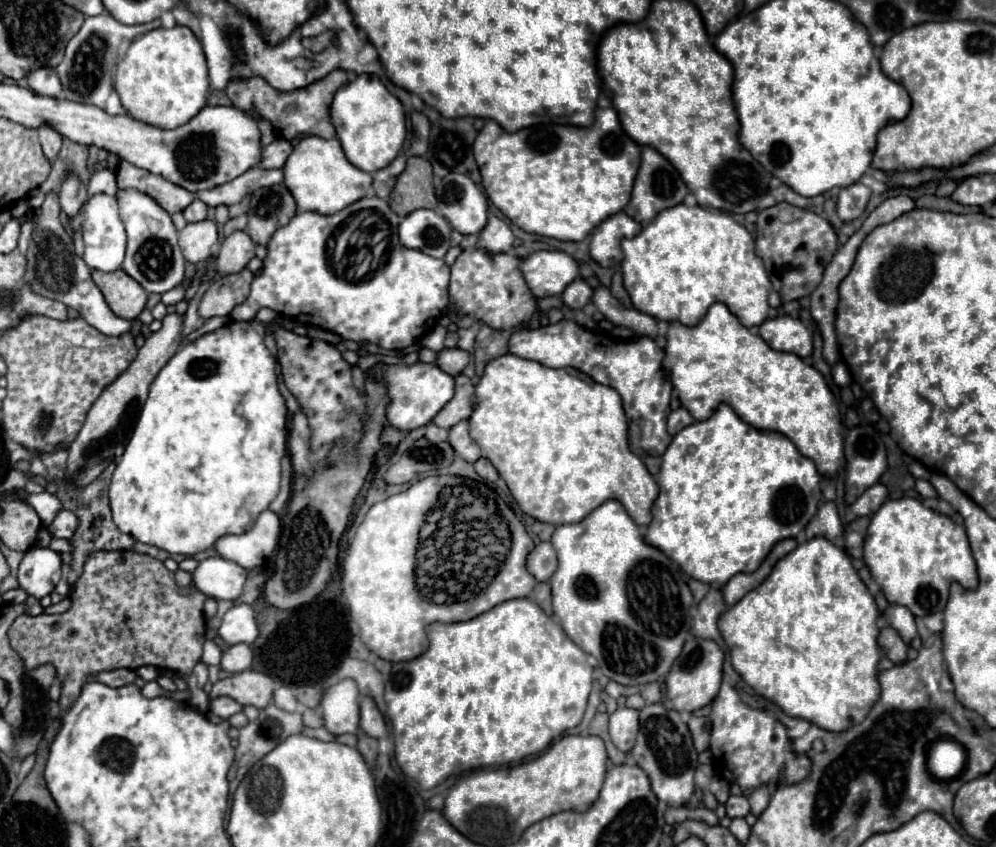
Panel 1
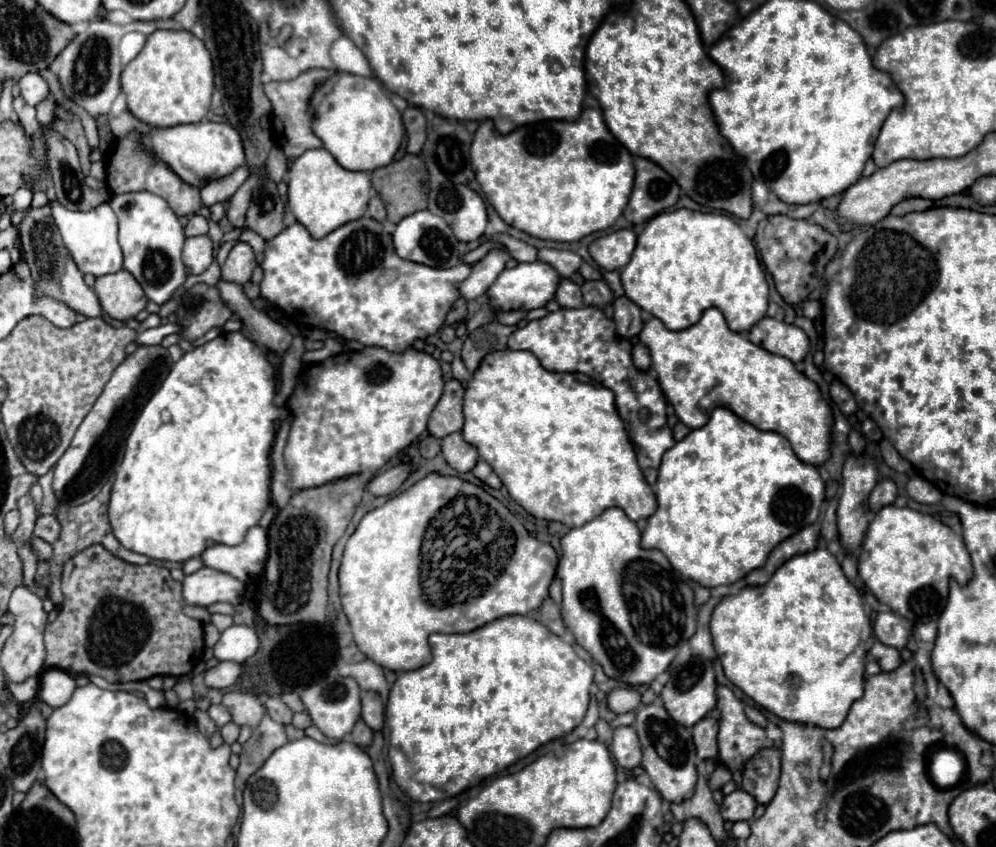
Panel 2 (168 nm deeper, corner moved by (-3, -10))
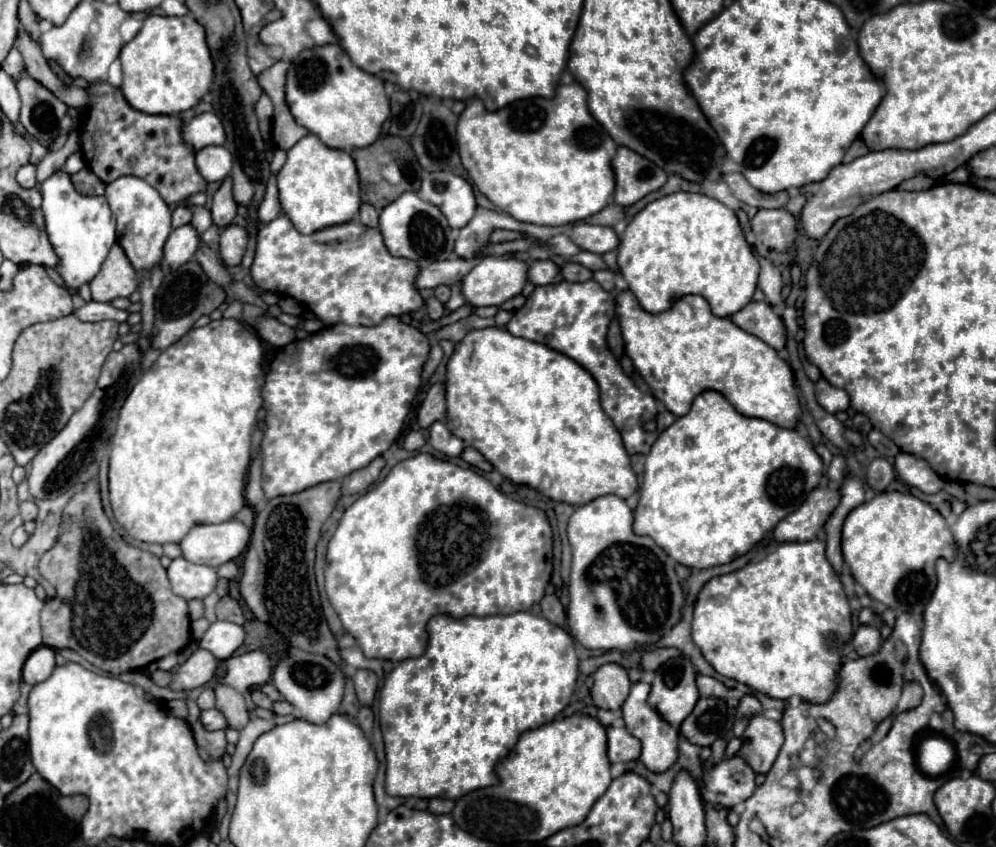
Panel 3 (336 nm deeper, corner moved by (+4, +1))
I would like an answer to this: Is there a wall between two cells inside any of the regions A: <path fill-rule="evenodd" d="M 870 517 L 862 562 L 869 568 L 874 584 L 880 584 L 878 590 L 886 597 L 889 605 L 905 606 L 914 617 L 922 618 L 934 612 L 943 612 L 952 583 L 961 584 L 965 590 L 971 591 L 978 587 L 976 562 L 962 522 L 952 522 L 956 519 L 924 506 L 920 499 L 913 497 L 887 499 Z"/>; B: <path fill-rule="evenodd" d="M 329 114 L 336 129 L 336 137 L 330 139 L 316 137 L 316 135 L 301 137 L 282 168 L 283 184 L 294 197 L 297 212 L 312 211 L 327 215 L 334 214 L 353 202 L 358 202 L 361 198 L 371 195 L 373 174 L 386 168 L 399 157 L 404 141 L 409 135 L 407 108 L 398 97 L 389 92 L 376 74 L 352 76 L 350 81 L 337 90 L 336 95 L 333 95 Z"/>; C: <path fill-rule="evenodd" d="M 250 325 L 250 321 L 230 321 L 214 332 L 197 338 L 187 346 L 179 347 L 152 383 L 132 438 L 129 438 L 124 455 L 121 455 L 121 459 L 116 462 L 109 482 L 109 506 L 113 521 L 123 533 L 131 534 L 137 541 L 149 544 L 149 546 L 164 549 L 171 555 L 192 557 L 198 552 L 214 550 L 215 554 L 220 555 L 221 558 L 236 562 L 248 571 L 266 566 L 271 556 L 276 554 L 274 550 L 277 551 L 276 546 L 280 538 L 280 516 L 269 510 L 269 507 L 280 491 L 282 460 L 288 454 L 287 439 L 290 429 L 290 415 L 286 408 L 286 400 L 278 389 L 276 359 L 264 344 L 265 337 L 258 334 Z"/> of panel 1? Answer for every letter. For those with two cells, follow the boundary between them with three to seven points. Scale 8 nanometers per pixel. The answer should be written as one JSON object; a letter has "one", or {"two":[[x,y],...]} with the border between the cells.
{"A":"one","B":{"two":[[337,136],[337,140],[343,149],[343,154],[354,165],[372,174]]},"C":{"two":[[268,509],[257,516],[250,528],[238,534],[223,535],[213,549]]}}

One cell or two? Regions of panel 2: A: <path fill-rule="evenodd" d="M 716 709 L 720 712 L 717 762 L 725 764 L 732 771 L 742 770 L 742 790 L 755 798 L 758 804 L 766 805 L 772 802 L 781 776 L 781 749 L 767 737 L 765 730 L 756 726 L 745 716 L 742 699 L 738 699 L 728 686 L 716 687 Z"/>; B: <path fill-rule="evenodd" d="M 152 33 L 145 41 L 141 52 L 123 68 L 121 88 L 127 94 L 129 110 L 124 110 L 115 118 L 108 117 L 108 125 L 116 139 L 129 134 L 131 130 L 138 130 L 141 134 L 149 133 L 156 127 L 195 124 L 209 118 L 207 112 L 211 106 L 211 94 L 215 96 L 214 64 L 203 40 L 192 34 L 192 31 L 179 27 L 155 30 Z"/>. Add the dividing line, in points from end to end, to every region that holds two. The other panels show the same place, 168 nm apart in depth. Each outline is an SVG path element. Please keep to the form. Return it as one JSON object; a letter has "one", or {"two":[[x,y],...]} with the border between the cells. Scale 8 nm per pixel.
{"A":{"two":[[774,745],[760,748],[743,765],[743,769]]},"B":{"two":[[128,111],[145,121],[152,128]]}}

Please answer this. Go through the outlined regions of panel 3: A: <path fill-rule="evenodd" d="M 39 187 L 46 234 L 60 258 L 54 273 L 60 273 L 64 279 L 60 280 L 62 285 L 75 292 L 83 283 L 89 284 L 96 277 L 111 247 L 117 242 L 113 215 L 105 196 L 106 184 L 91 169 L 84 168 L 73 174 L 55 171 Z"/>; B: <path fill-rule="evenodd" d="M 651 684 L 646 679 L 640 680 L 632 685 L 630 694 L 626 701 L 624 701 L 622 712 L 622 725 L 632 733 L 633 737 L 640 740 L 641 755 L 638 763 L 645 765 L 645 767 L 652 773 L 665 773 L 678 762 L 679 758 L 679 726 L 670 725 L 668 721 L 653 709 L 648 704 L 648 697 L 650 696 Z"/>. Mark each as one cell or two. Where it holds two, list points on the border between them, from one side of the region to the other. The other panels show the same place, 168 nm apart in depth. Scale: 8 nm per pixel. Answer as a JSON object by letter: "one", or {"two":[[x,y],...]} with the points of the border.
{"A":{"two":[[69,174],[68,179],[78,192],[104,196]]},"B":"one"}

